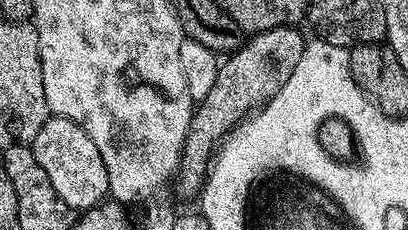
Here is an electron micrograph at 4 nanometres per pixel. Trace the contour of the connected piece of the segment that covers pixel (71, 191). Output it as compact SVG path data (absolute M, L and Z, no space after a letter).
M52 115L33 138L31 145L35 160L42 165L55 192L75 212L84 212L98 205L108 195L109 181L102 154L77 122Z

